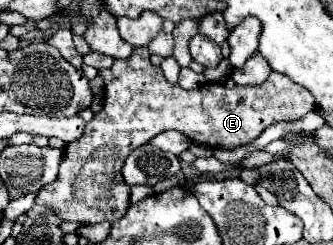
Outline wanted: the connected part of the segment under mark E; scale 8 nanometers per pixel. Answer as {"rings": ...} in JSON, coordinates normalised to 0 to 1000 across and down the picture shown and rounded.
{"rings":[[[432,192],[402,200],[390,241],[342,249],[342,265],[330,282],[306,282],[300,306],[312,314],[306,453],[294,453],[282,486],[258,502],[252,551],[234,576],[198,592],[192,665],[180,665],[168,739],[132,763],[108,804],[108,829],[150,837],[192,902],[234,902],[234,910],[354,902],[390,845],[384,829],[390,763],[366,739],[360,682],[396,608],[444,584],[462,551],[486,535],[529,527],[595,592],[625,592],[643,608],[655,600],[691,608],[691,600],[721,600],[763,576],[823,494],[901,486],[943,445],[937,388],[913,355],[877,339],[865,314],[841,298],[817,298],[787,347],[769,347],[769,355],[721,355],[721,347],[679,355],[667,339],[613,339],[607,355],[565,371],[565,363],[547,363],[541,347],[511,347],[486,306],[486,282],[450,257],[450,216]]]}

